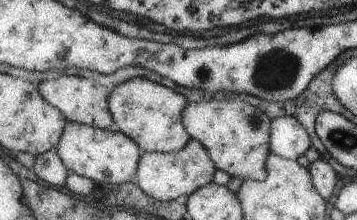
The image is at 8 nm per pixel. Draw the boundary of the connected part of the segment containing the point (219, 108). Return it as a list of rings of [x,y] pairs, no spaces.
[[[200,94],[195,101],[187,102],[180,113],[180,121],[186,133],[198,140],[216,169],[221,169],[229,177],[264,181],[266,179],[266,157],[268,149],[268,133],[271,121],[257,107],[244,103],[239,99],[227,100],[211,98]]]

